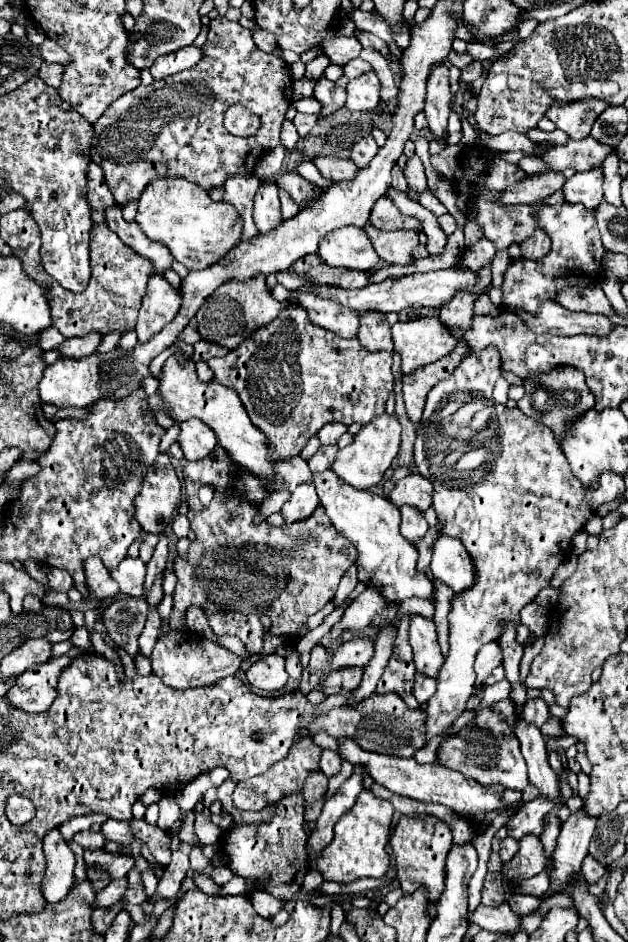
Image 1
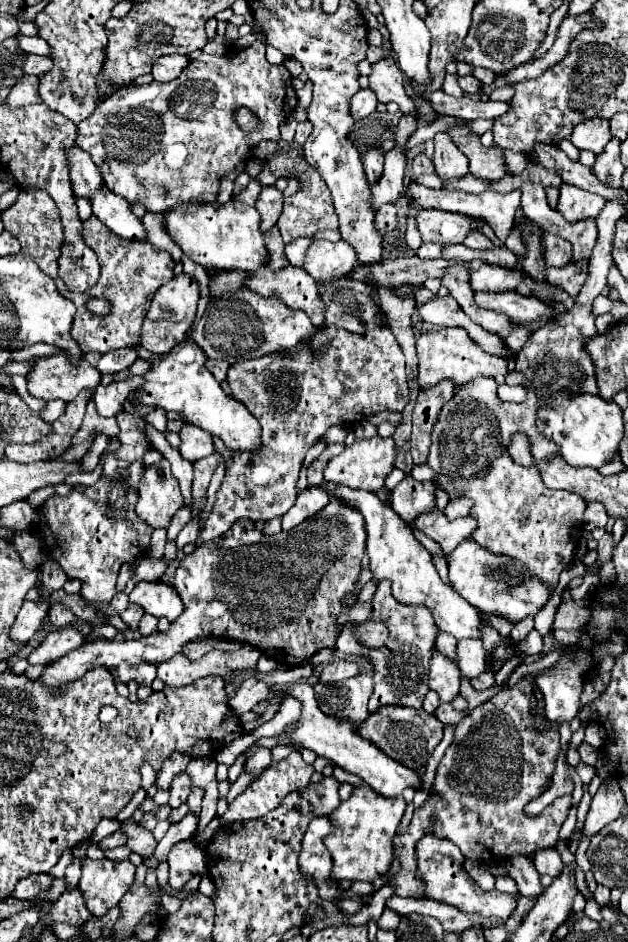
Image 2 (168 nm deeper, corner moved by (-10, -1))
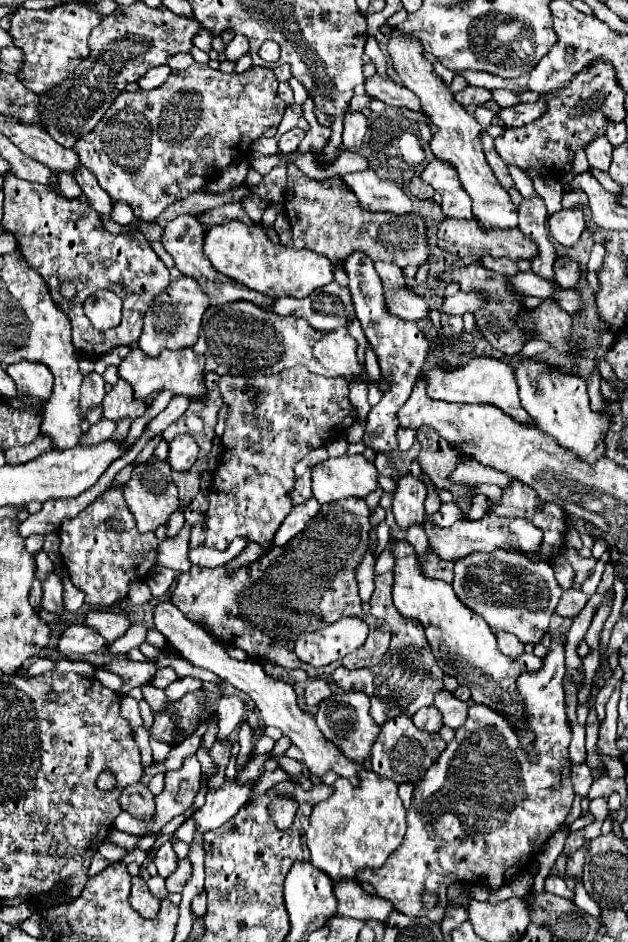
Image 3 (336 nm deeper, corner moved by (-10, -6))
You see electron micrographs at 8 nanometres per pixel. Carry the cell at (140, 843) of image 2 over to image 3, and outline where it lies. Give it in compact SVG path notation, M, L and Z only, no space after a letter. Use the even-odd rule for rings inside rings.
M169 843L161 845L157 855L155 855L155 865L159 869L159 875L161 877L167 877L171 875L171 871L175 871L175 863L177 863L177 855L173 851L173 847Z

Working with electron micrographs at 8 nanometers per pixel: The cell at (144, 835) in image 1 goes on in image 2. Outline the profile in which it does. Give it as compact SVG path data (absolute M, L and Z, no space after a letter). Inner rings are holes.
M179 842L169 852L169 886L173 890L181 890L191 876L207 874L205 852L195 842Z

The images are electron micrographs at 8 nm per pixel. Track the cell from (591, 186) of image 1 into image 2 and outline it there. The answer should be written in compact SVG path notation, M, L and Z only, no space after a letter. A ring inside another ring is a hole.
M571 184L561 186L561 196L557 204L557 212L563 214L567 222L579 222L587 218L595 218L605 206L605 198L581 190Z

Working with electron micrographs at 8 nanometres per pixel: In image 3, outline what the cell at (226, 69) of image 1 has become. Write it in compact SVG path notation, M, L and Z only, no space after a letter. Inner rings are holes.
M193 63L185 71L171 71L167 83L153 91L123 93L107 109L107 115L97 123L95 131L81 137L73 151L79 155L81 165L91 169L99 185L115 201L131 205L137 219L155 221L169 205L199 191L205 183L235 159L245 157L251 145L263 137L269 127L277 127L283 119L287 105L277 95L277 77L273 69L249 67L243 73L223 73L209 65Z

